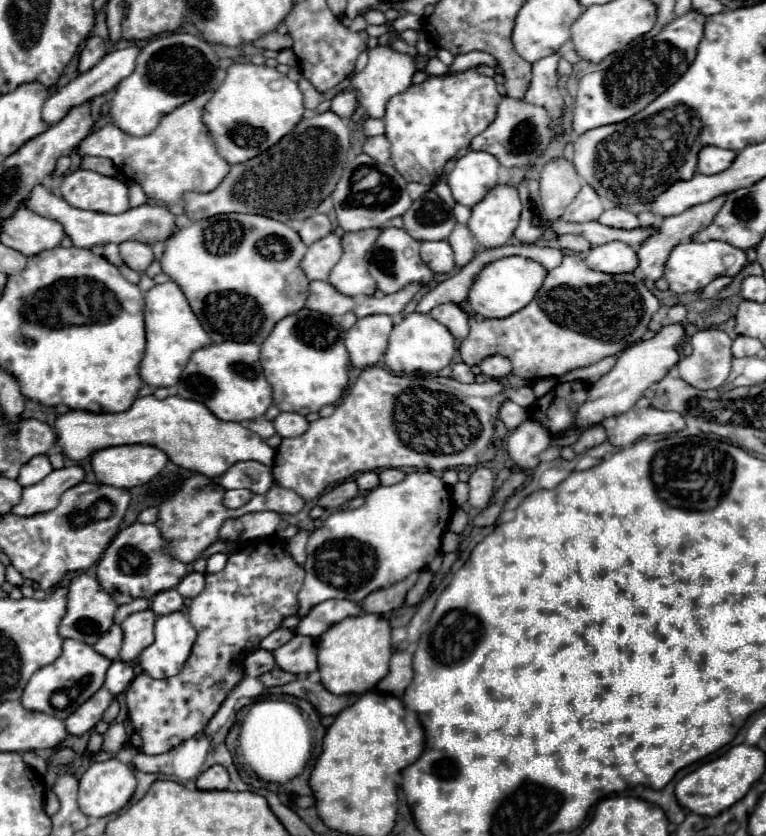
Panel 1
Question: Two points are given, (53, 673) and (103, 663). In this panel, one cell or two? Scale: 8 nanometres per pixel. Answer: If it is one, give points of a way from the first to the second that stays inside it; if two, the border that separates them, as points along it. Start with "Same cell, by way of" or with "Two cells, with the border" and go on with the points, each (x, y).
Same cell, by way of (79, 671)

